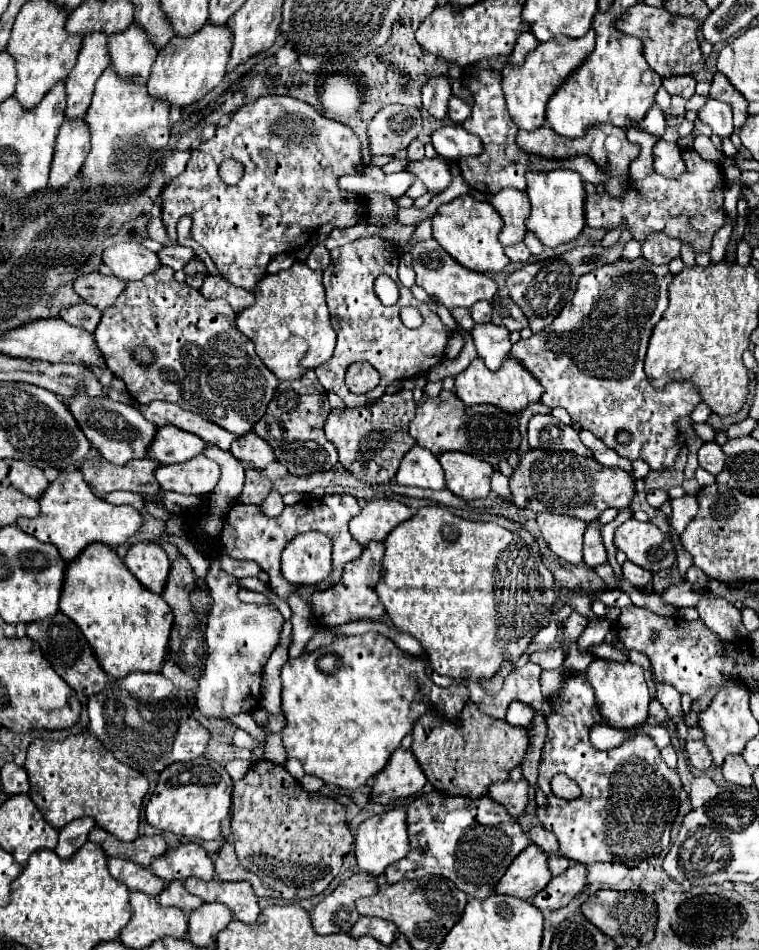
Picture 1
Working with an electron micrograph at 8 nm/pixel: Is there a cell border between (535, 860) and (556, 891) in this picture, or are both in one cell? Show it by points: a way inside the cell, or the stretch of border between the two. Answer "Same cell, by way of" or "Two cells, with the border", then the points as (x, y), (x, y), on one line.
Two cells, with the border (531, 901), (537, 894), (539, 894), (540, 891), (544, 890), (544, 887), (548, 886), (548, 883), (552, 880), (553, 876)

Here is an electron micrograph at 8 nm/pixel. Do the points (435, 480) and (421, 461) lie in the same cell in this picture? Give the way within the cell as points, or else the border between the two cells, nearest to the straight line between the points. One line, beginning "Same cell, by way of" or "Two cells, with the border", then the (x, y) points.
Same cell, by way of (430, 470)

